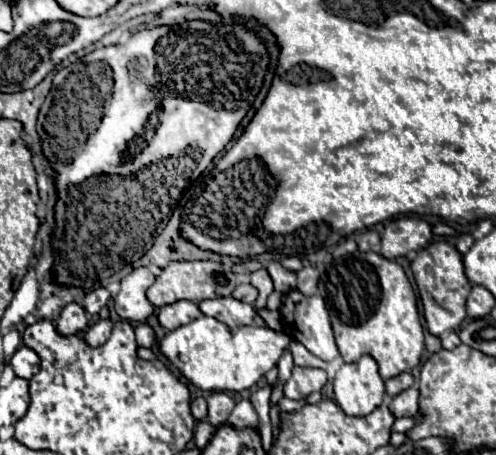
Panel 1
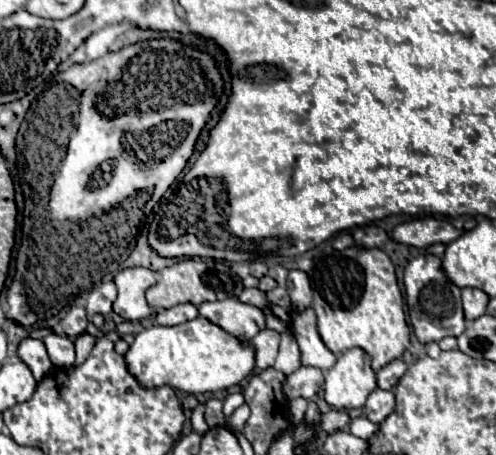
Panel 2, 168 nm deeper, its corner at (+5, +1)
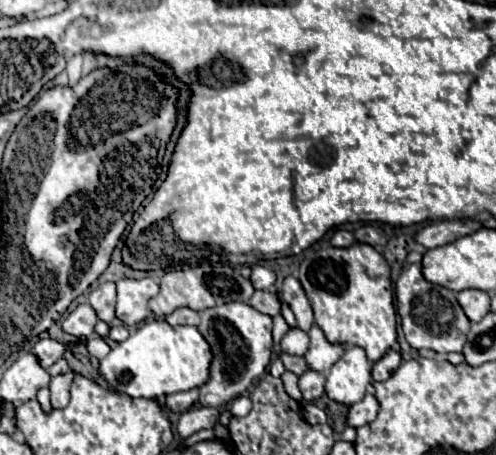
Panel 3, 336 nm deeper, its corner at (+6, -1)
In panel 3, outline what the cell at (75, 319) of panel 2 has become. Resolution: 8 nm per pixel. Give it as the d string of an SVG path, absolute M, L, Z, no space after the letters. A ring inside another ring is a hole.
M79 304L63 322L63 330L77 338L89 338L93 334L95 322L97 322L95 310L89 304Z

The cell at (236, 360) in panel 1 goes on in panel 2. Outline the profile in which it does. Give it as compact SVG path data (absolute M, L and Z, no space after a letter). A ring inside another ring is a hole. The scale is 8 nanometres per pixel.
M198 316L196 320L178 324L178 326L150 326L134 336L134 342L128 346L124 354L128 372L142 384L144 388L160 388L170 386L174 390L184 390L188 394L200 392L216 392L230 386L236 386L242 378L246 378L254 368L254 348L250 344L240 342L238 338L224 332L220 326L212 324L210 320Z

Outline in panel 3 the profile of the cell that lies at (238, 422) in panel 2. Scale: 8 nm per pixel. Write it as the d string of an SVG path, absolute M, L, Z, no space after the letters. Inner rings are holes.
M239 396L239 398L235 398L235 400L231 402L229 410L231 410L233 416L245 416L245 414L249 414L249 410L251 410L251 400L249 400L249 396Z

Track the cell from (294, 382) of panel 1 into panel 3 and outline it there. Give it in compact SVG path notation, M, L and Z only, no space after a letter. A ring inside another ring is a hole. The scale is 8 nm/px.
M307 370L299 376L299 390L305 398L305 402L313 402L323 394L325 388L325 376L315 370Z

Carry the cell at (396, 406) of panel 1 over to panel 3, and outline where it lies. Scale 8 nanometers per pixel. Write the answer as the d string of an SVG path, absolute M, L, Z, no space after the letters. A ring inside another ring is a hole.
M369 392L369 394L365 394L365 398L363 398L361 402L353 404L353 406L349 408L347 424L349 424L349 426L355 426L355 428L365 426L365 424L373 422L373 418L377 416L377 412L379 412L379 402L377 402L375 394Z

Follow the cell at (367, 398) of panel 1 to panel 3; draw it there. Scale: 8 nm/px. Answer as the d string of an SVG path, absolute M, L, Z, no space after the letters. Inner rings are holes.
M349 346L327 376L327 396L339 404L361 402L371 384L371 364L365 350Z

